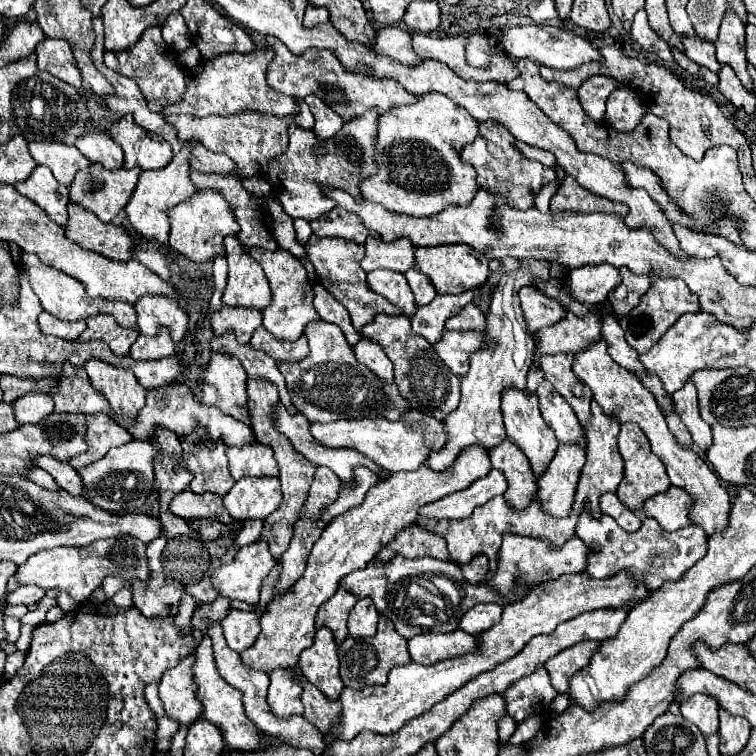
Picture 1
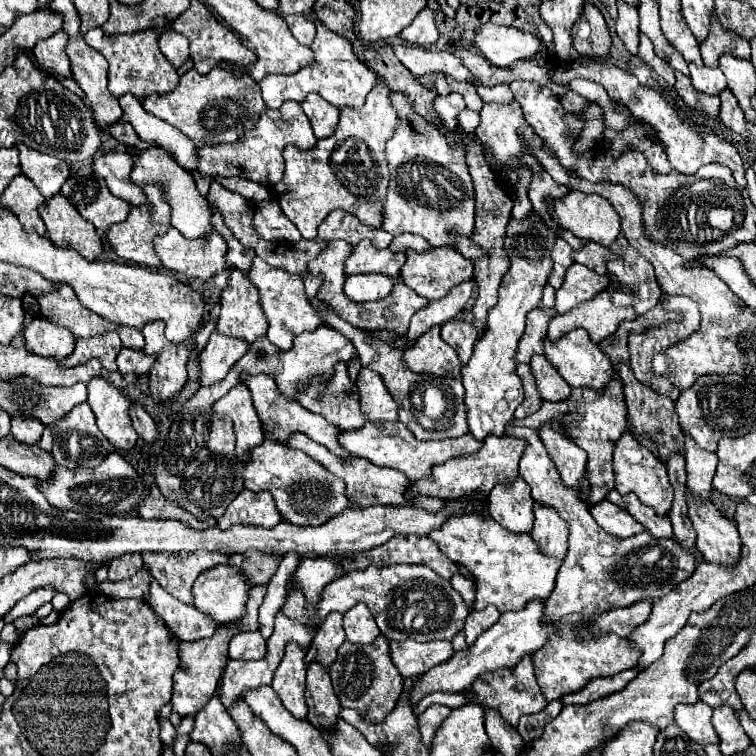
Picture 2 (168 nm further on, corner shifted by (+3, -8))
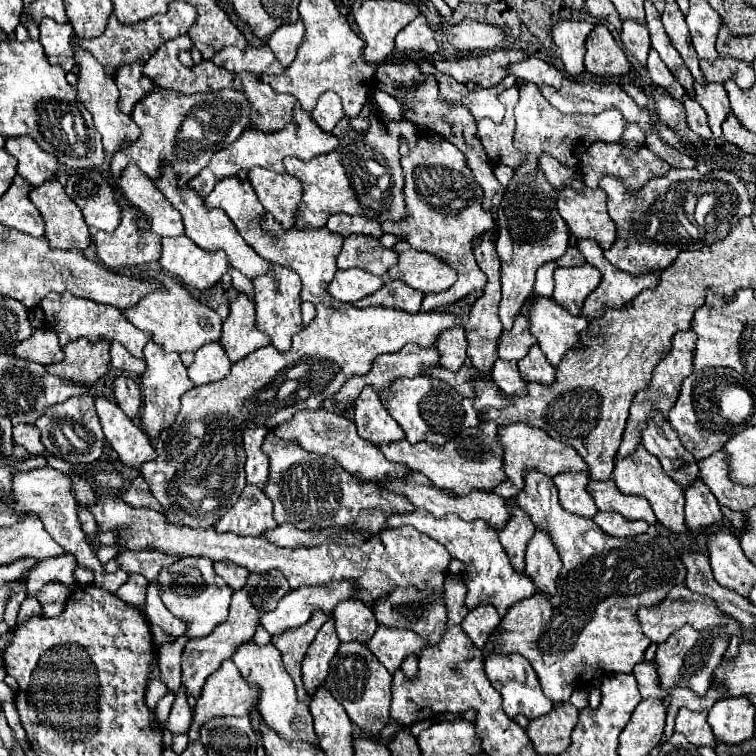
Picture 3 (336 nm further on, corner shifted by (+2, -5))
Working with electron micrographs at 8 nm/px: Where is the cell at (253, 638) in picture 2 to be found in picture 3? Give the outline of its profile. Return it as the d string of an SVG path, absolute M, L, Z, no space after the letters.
M244 642L232 656L232 662L238 666L244 680L260 690L256 710L262 714L266 724L270 724L270 728L274 728L274 732L278 732L284 740L304 740L304 742L316 744L316 732L312 726L308 702L298 702L294 682L282 664L280 652L272 644L256 646L252 642Z

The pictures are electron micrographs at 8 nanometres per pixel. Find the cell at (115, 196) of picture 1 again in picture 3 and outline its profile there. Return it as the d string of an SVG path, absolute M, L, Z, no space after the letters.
M96 170L74 172L66 180L64 188L70 200L74 200L82 210L84 220L90 228L102 232L114 232L114 228L118 228L122 208L114 198L110 182L106 182L100 172Z

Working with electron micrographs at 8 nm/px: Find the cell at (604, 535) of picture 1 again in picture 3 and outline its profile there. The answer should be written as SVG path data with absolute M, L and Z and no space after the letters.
M532 470L532 472L526 474L526 488L516 496L516 502L518 502L518 506L528 514L528 518L536 524L536 528L538 528L538 530L544 530L544 532L550 536L552 544L558 548L558 554L560 554L560 558L562 558L562 570L560 570L560 576L558 576L558 584L556 584L556 594L554 594L554 596L550 596L550 598L546 598L546 596L532 596L532 598L526 598L526 600L522 600L522 602L514 604L514 606L508 610L508 614L502 618L500 630L498 630L496 638L494 638L494 652L496 652L496 654L514 654L514 652L516 652L516 654L522 654L524 658L528 658L528 662L532 662L532 668L536 670L536 674L538 674L538 678L540 678L542 688L548 690L548 696L546 696L546 698L550 698L552 702L568 702L568 700L570 700L570 694L572 694L576 688L590 684L596 676L610 674L610 672L632 672L632 668L634 668L638 662L644 660L644 652L646 652L646 648L652 644L652 640L646 638L644 632L640 630L638 614L636 614L636 612L638 612L640 606L654 608L654 604L660 604L660 602L668 596L668 592L670 592L672 586L684 584L686 568L684 568L684 564L682 564L682 560L680 560L680 554L674 550L674 546L672 546L672 544L668 542L668 538L664 538L664 536L640 534L640 536L620 538L620 540L618 540L618 538L606 536L606 534L594 524L594 520L582 518L582 516L576 516L576 514L570 514L570 512L564 512L564 508L562 508L560 502L558 502L558 490L554 488L552 478L546 476L546 474L542 474L542 472Z

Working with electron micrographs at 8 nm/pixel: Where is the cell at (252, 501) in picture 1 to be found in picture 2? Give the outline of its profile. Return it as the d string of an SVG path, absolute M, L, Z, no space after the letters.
M243 489L225 509L225 513L217 519L221 529L229 529L231 525L261 525L271 529L281 521L281 515L273 503L273 495L269 491L249 491Z

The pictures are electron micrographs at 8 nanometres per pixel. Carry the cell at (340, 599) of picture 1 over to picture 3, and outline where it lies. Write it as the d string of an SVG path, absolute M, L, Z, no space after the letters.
M328 620L316 634L316 638L310 644L310 648L304 656L304 662L302 662L302 680L306 686L308 698L312 698L316 688L324 684L324 680L328 676L328 664L334 658L338 646L340 646L340 640L336 636L334 620Z

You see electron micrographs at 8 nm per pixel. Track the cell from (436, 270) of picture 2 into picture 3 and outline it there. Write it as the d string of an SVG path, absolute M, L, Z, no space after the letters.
M406 240L394 244L392 250L398 254L398 264L390 268L390 280L402 280L424 294L442 292L454 284L456 272L440 258L414 250Z

